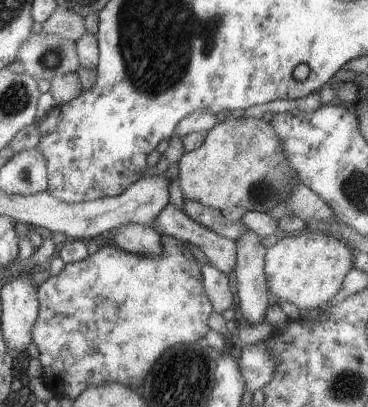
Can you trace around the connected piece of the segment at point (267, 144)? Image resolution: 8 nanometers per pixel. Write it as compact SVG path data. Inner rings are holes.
M230 117L217 123L200 148L180 158L178 179L184 199L220 212L227 207L260 212L276 209L288 200L294 180L300 180L282 148L274 128L263 118Z

